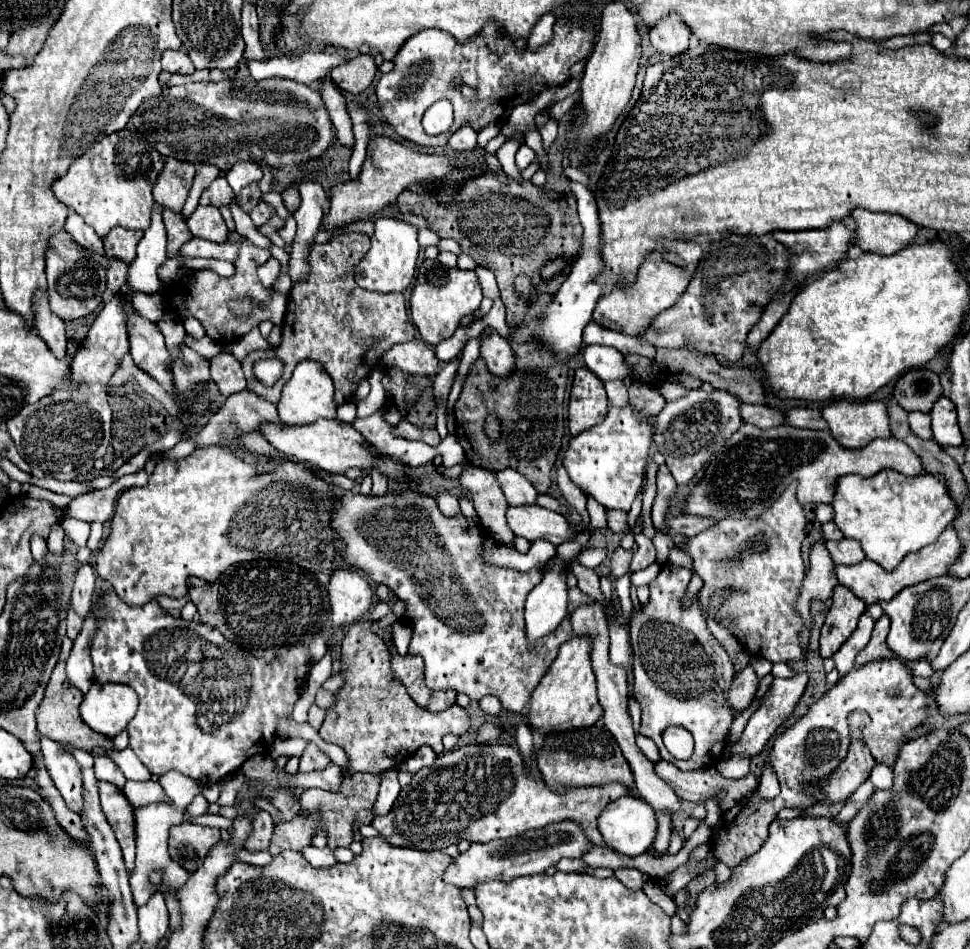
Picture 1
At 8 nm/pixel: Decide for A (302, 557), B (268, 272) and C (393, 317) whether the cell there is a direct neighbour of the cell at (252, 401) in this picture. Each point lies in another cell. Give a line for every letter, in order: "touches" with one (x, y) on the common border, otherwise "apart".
A: touches (208, 445)
B: apart
C: touches (261, 397)

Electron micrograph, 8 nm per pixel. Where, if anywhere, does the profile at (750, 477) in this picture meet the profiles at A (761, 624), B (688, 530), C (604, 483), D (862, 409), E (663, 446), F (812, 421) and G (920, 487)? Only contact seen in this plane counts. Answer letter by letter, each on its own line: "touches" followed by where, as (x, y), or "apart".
A: touches (769, 506)
B: touches (700, 516)
C: apart
D: touches (858, 447)
E: touches (721, 448)
F: touches (807, 428)
G: touches (872, 475)

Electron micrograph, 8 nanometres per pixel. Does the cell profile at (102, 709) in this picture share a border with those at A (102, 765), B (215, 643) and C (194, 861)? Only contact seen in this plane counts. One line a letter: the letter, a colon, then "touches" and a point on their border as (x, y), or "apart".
A: apart
B: touches (129, 687)
C: apart

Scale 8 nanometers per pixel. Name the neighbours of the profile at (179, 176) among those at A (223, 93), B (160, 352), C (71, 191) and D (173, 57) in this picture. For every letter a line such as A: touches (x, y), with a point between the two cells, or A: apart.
A: touches (181, 160)
B: apart
C: touches (156, 181)
D: apart

